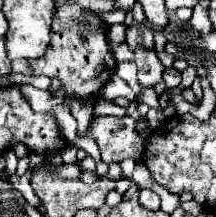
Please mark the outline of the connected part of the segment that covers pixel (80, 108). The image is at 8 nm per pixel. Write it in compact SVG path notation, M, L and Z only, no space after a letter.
M74 101L71 104L71 114L77 121L77 135L84 136L89 127L90 120L93 118L93 105L87 102Z

